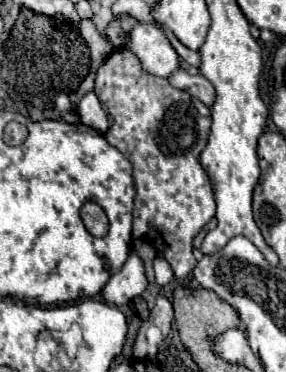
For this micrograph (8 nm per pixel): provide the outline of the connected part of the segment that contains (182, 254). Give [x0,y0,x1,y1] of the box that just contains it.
[96,50,216,288]

